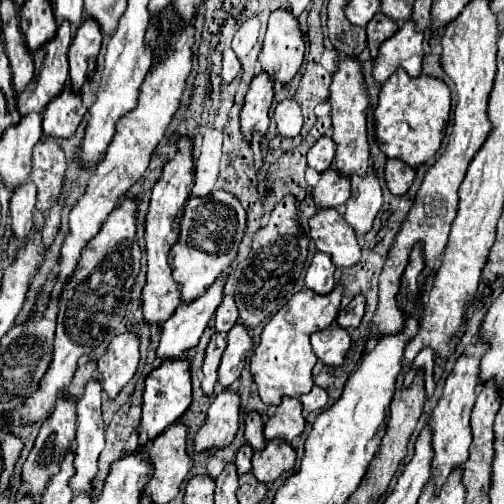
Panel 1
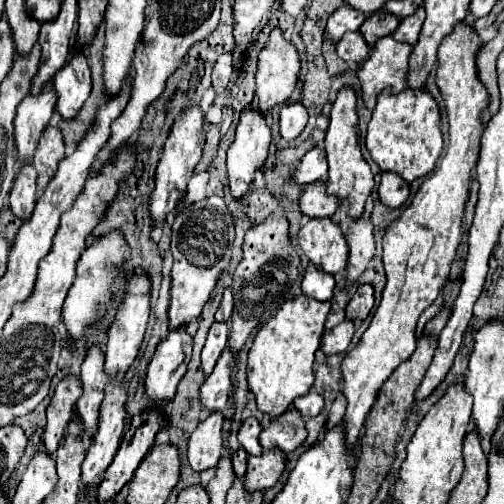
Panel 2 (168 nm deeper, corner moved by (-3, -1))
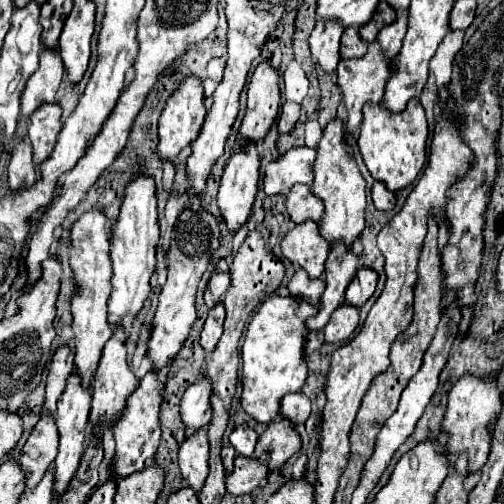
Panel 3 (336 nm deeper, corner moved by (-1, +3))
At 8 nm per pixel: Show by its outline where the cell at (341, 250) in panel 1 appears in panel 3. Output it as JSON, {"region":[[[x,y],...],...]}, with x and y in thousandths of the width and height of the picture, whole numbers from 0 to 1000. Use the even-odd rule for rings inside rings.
{"region":[[[607,438],[587,446],[560,474],[560,502],[567,514],[595,522],[615,546],[615,554],[639,550],[643,522],[655,502],[655,482],[631,466],[631,442]]]}

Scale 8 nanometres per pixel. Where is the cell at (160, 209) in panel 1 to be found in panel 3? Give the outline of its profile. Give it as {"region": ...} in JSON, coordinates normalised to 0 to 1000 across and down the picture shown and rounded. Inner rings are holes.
{"region":[[[369,153],[357,173],[345,181],[345,188],[333,196],[321,228],[317,228],[317,280],[313,280],[313,308],[321,319],[337,319],[349,323],[349,312],[357,308],[357,300],[365,292],[373,292],[377,284],[385,284],[385,276],[393,272],[393,260],[401,256],[409,232],[409,212],[405,212],[405,181],[401,181],[401,161],[389,153]]]}

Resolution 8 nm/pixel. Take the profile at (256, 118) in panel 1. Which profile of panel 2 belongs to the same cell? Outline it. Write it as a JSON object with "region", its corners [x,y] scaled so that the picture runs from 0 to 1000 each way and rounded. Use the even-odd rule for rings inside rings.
{"region":[[[492,212],[480,220],[476,244],[468,252],[468,276],[452,292],[452,367],[456,367],[456,387],[464,395],[484,395],[504,363],[504,343],[524,331],[524,319],[532,312],[532,292],[536,292],[536,252],[528,248],[524,228],[516,228],[504,212]]]}

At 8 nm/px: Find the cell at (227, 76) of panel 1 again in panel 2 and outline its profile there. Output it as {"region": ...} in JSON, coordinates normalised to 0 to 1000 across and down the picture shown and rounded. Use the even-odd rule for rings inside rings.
{"region":[[[460,105],[437,109],[433,121],[429,121],[429,129],[425,129],[425,141],[421,141],[421,173],[425,173],[429,185],[440,185],[452,173],[460,141],[464,141]]]}

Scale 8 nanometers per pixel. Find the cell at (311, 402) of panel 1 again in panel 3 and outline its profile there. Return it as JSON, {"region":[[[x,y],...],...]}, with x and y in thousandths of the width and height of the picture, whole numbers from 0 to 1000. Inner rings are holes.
{"region":[[[575,780],[560,792],[560,804],[556,804],[556,815],[563,827],[579,831],[583,843],[591,839],[603,839],[611,827],[615,827],[615,815],[619,815],[619,800],[615,792],[603,784],[603,780]]]}

